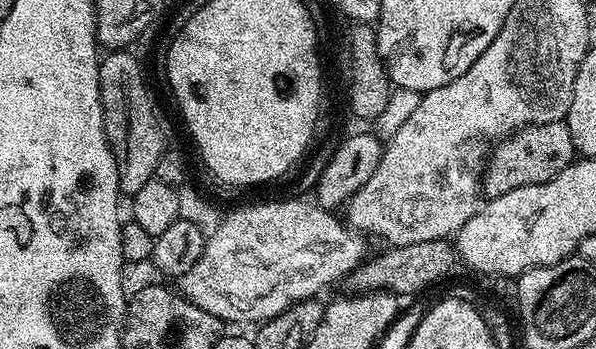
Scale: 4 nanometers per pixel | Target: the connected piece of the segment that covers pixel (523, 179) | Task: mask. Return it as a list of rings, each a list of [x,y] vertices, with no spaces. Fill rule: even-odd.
[[[566,121],[546,122],[540,126],[527,126],[509,138],[504,138],[490,151],[481,174],[481,190],[488,199],[513,192],[513,188],[525,188],[533,184],[545,184],[557,176],[577,155],[573,136],[569,136]]]

